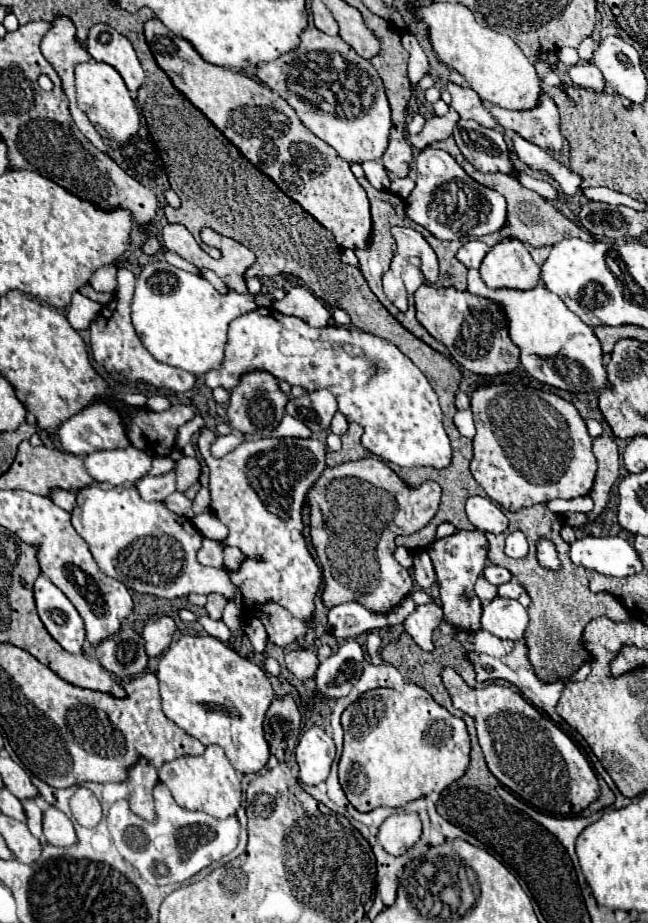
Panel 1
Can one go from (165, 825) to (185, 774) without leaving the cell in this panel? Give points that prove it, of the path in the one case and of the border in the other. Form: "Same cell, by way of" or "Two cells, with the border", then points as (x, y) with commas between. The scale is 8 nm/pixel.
Two cells, with the border (159, 781), (166, 784), (174, 800), (188, 810), (206, 812), (206, 814), (219, 819), (226, 819), (230, 816)

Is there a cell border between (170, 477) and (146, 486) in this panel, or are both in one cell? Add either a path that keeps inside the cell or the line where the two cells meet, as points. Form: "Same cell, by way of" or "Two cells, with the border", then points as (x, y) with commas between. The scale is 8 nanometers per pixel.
Same cell, by way of (158, 484)

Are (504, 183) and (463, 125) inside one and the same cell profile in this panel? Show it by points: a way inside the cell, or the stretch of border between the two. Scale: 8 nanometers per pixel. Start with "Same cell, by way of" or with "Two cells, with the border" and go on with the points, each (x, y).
Two cells, with the border (451, 137), (453, 137), (456, 146), (462, 152), (462, 156), (480, 172), (501, 172), (516, 175)

